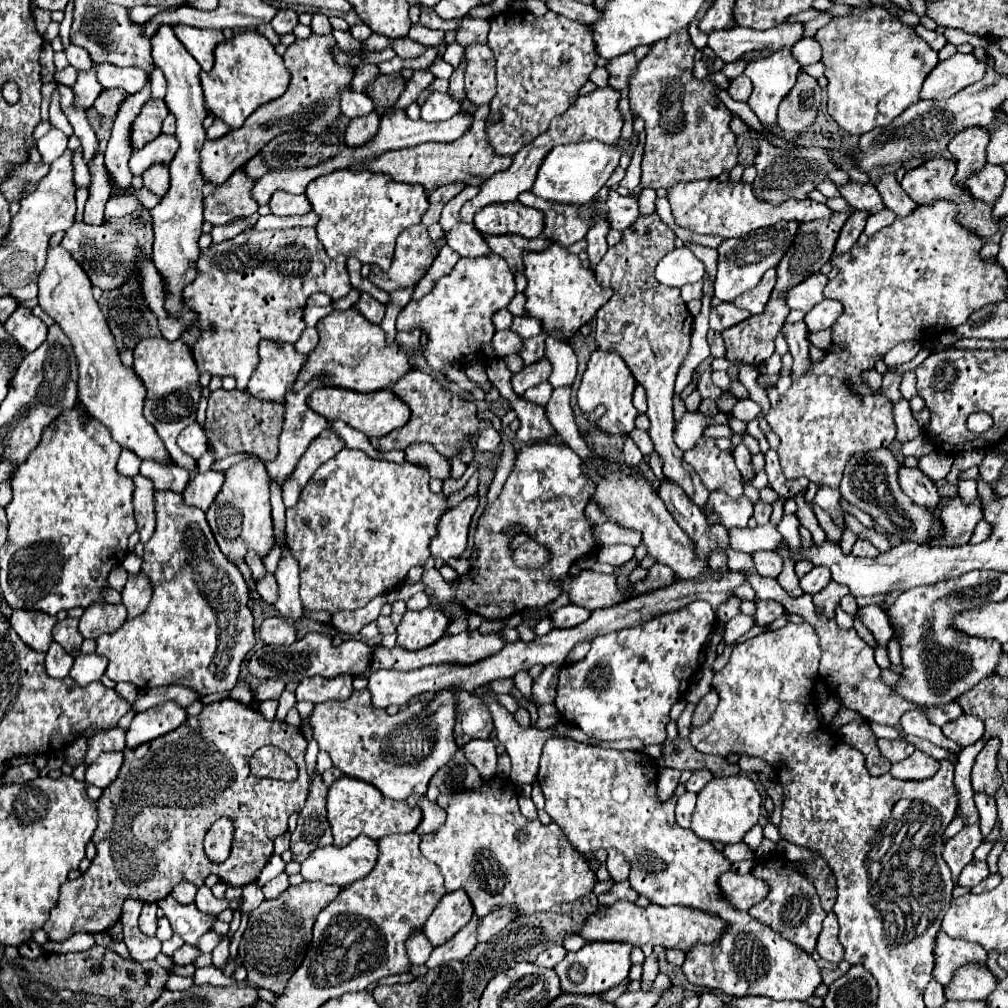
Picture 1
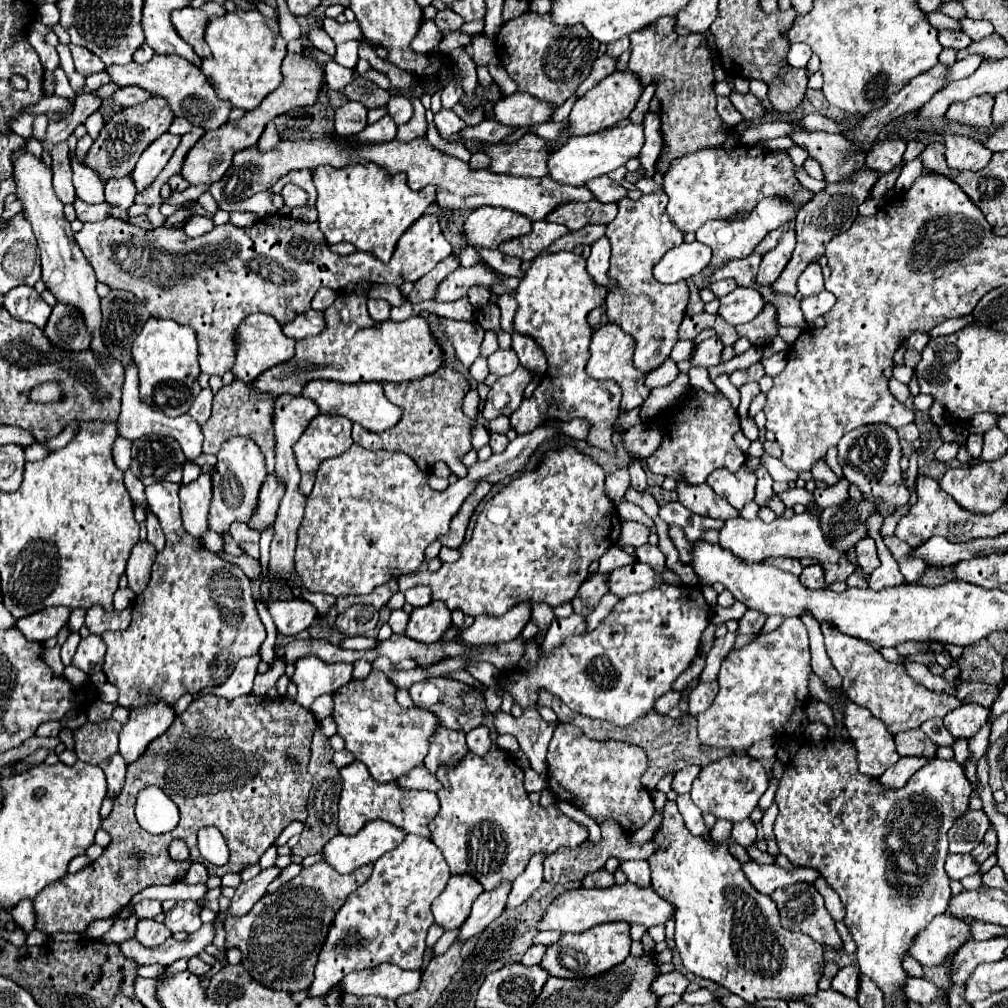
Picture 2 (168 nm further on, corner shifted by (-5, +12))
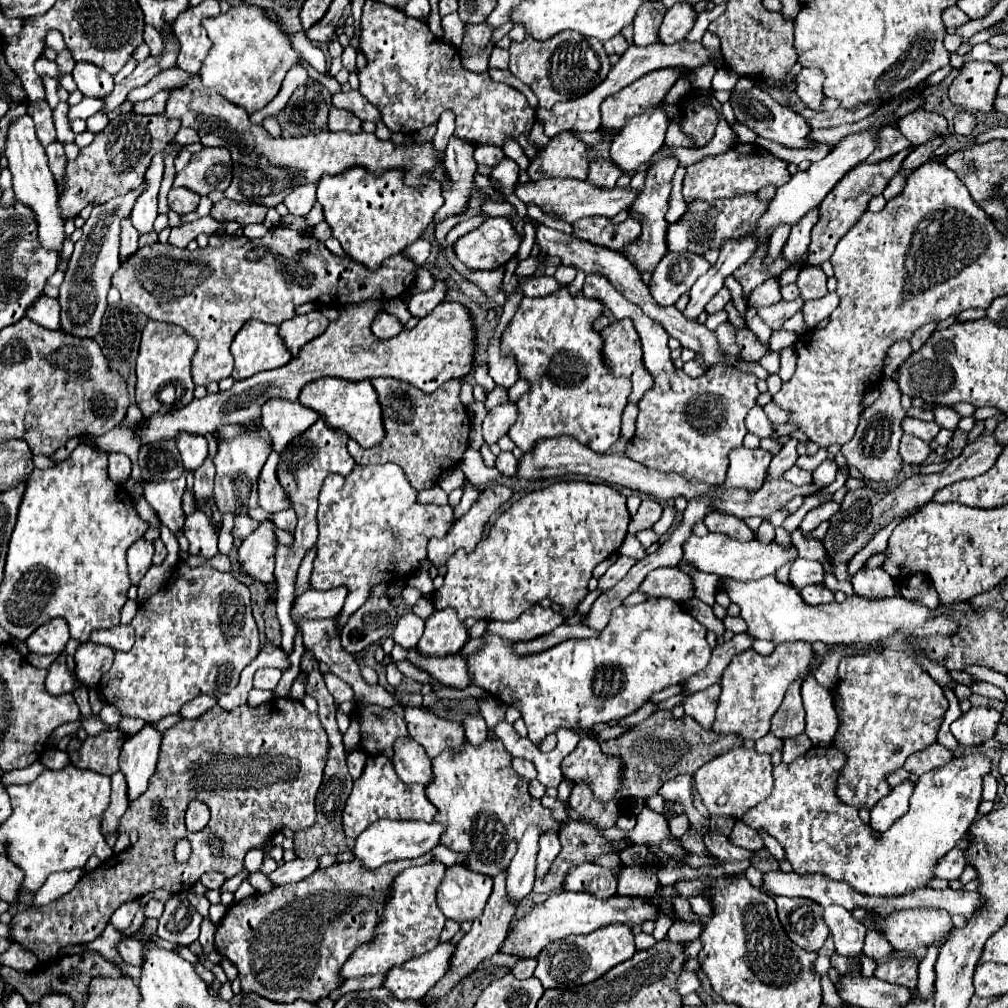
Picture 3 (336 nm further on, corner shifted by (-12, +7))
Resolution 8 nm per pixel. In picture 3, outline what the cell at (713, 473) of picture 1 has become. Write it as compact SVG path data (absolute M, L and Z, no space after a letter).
M587 275L583 295L603 301L605 309L609 309L615 319L629 317L635 323L643 347L643 365L655 381L639 401L639 415L635 423L637 429L625 447L625 455L663 473L673 471L685 475L687 479L721 485L723 477L727 475L727 455L733 447L741 447L747 433L745 415L759 397L757 377L727 365L709 367L707 373L697 379L681 375L669 357L667 331L657 321L649 319L635 303L627 301L619 291L615 291L605 277Z

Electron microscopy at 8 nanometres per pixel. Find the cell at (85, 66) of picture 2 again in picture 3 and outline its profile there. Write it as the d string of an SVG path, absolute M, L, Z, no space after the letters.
M79 63L73 69L73 79L77 83L77 89L85 97L103 99L113 91L113 77L109 73L103 73L103 69L97 69L91 63Z

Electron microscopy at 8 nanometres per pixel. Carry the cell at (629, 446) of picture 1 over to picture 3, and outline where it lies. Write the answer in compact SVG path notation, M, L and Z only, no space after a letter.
M643 499L639 511L633 515L633 519L629 523L629 531L627 533L629 535L635 535L641 529L653 527L661 519L661 511L663 509L661 509L661 505L655 499Z

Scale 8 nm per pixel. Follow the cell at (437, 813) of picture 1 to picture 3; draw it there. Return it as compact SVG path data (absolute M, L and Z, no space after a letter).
M403 737L403 741L395 741L393 765L401 781L427 785L433 779L431 759L425 749L411 737Z

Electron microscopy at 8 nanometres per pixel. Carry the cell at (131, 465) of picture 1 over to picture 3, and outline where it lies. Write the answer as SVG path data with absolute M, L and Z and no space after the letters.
M111 453L109 455L109 465L107 465L107 473L111 477L111 481L115 481L117 485L125 485L131 473L131 461L127 455L123 453Z

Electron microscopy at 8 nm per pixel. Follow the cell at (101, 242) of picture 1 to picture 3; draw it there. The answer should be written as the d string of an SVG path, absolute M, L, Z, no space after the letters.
M275 227L275 235L271 229L263 239L257 239L257 243L245 237L225 241L213 235L205 249L197 249L193 253L189 249L177 249L169 243L167 245L155 243L143 247L133 257L129 257L127 263L123 263L121 269L113 275L113 287L121 293L123 301L137 305L149 319L181 325L191 337L197 339L197 351L191 367L193 381L195 385L207 385L211 381L221 381L231 375L233 357L229 345L245 321L259 319L263 323L281 325L283 321L291 319L293 309L303 303L325 303L331 307L343 307L367 299L383 301L393 299L411 287L417 269L419 267L415 267L407 257L395 255L387 257L387 261L383 261L383 265L377 271L369 271L367 267L355 263L347 255L345 257L333 255L313 235L303 235L293 229Z

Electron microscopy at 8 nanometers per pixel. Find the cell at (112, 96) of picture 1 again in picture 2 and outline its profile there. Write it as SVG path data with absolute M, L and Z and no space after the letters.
M126 86L126 88L118 88L114 94L112 94L114 102L122 108L128 108L128 106L134 106L138 102L144 102L146 98L150 98L150 92L144 90L144 88L138 88L138 86Z

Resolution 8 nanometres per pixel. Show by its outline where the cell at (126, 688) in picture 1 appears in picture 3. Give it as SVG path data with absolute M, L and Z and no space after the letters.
M109 703L101 709L99 717L101 717L107 725L113 725L113 727L117 727L117 723L121 721L121 713L119 713L119 709L117 709L115 705L109 705Z

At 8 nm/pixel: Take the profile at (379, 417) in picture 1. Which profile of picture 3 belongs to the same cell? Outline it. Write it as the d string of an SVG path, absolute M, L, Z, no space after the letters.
M323 377L319 381L311 381L309 385L305 385L299 395L299 401L305 407L317 411L333 429L345 431L361 447L377 445L383 439L381 407L377 401L377 393L369 381L343 381L335 377Z

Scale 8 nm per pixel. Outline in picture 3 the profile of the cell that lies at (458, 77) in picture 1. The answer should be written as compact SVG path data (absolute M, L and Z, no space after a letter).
M445 111L437 123L437 133L433 137L433 145L435 149L439 149L439 153L443 153L443 149L447 147L447 141L449 137L453 135L453 129L455 129L455 115L449 111Z

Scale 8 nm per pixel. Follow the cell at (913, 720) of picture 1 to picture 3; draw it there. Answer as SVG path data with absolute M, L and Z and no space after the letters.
M993 775L985 777L985 783L983 783L983 799L985 801L993 801L997 797L997 779Z

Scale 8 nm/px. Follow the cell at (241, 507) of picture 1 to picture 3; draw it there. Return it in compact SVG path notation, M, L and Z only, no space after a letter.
M267 431L259 433L259 437L251 437L251 433L243 433L243 437L233 437L231 441L219 443L219 451L213 459L217 475L215 475L215 501L219 513L247 513L257 507L257 477L271 453L271 437Z

